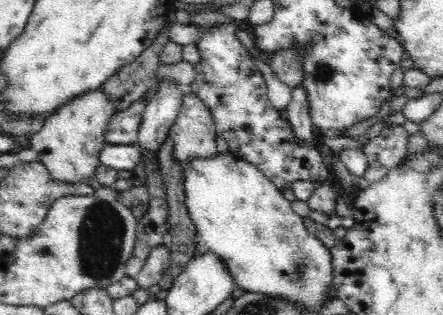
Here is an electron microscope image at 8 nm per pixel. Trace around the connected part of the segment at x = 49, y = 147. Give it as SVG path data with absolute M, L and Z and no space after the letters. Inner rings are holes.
M102 87L89 89L55 109L55 112L45 119L42 129L33 134L24 146L38 153L38 159L48 169L52 179L63 181L63 184L77 181L86 183L99 165L98 155L104 144L103 133L116 113L114 103Z

